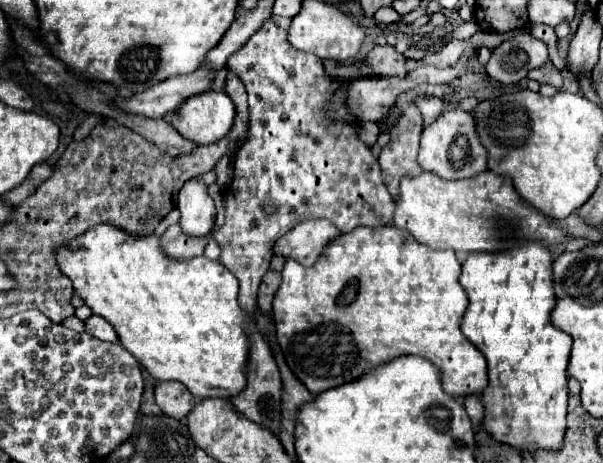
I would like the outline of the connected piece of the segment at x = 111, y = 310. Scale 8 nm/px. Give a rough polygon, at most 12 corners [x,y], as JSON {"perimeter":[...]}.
{"perimeter":[[90,228],[58,266],[156,380],[246,388],[250,316],[206,256]]}

